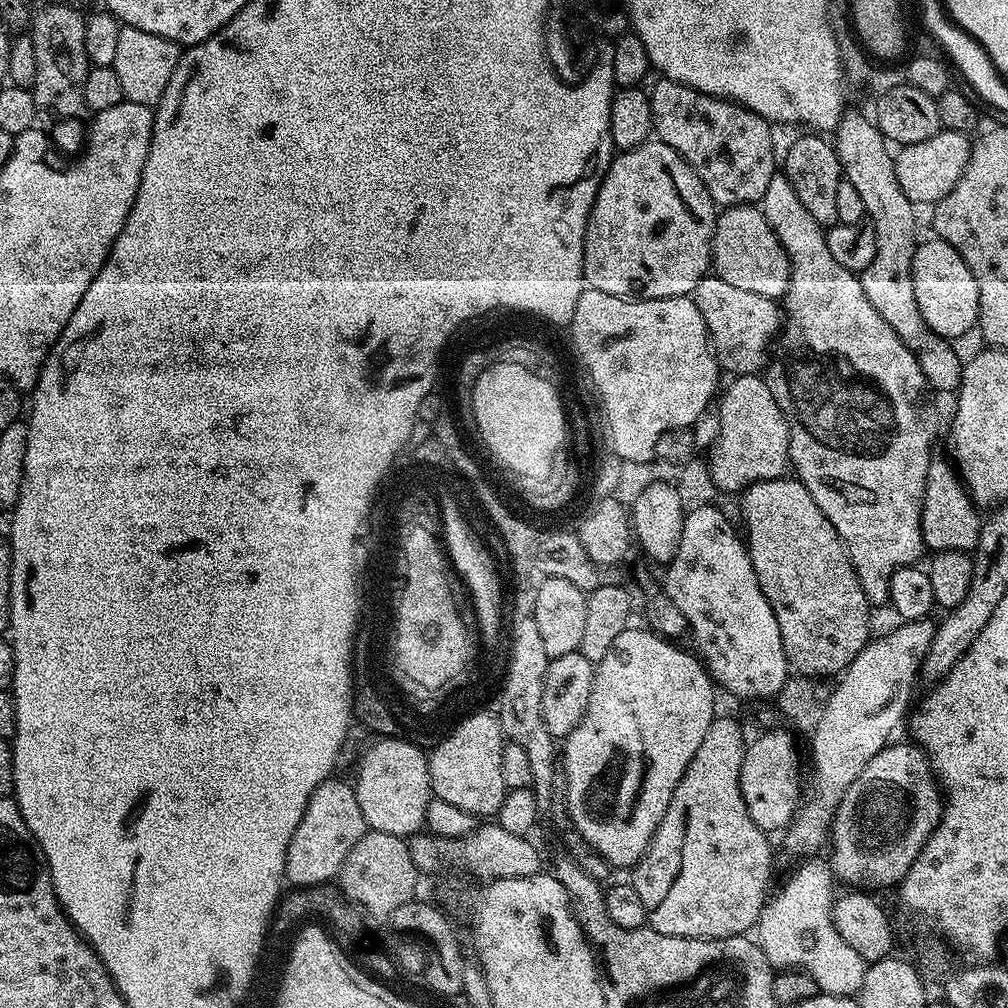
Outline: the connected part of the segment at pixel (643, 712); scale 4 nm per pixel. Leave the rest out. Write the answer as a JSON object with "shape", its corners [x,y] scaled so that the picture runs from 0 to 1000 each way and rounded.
{"shape":[[[630,621],[619,623],[617,629],[613,629],[613,633],[609,633],[605,645],[601,645],[601,653],[597,653],[589,660],[591,668],[585,685],[585,696],[581,700],[581,708],[577,712],[577,716],[573,716],[571,723],[558,734],[558,778],[560,774],[560,794],[563,797],[563,810],[567,813],[564,813],[566,820],[570,821],[571,826],[580,837],[586,839],[588,845],[592,845],[611,863],[626,862],[639,850],[639,845],[645,839],[648,827],[653,823],[653,819],[665,800],[665,792],[669,788],[677,768],[685,760],[688,748],[692,748],[692,740],[696,740],[696,732],[700,732],[700,724],[704,724],[706,715],[712,706],[710,703],[711,684],[697,658],[686,646],[684,646],[685,648],[678,647],[677,644],[670,643],[672,641],[670,638],[664,637],[658,631],[636,623],[630,623]]]}

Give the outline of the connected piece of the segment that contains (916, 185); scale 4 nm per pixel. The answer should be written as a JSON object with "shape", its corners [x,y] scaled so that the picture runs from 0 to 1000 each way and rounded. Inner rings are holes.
{"shape":[[[939,129],[928,131],[923,137],[919,137],[919,141],[896,144],[887,155],[891,185],[895,185],[895,192],[899,192],[899,196],[903,196],[909,204],[927,204],[932,198],[938,196],[938,192],[946,188],[950,177],[954,177],[958,169],[964,144],[965,140],[957,132]]]}

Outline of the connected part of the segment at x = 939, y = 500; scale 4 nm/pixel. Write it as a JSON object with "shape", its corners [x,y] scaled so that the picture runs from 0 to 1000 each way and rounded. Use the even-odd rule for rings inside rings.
{"shape":[[[926,454],[919,474],[917,501],[913,515],[917,543],[925,550],[930,548],[963,549],[972,533],[974,508],[964,499],[959,484],[952,477],[952,469],[939,455],[938,456]]]}

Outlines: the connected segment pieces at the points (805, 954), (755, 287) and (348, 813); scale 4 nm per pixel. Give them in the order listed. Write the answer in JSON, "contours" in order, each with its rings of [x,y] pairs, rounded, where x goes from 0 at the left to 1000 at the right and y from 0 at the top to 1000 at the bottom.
{"contours":[[[[806,851],[798,855],[783,871],[782,878],[759,896],[748,929],[767,961],[792,960],[812,974],[816,987],[848,989],[855,978],[859,953],[827,923],[827,866],[820,856],[812,854]]],[[[727,202],[711,213],[710,230],[706,233],[706,266],[709,273],[716,276],[716,280],[724,280],[724,284],[732,284],[735,288],[744,288],[744,292],[756,292],[769,299],[777,295],[786,275],[786,265],[776,240],[772,240],[758,211],[745,202]]],[[[333,773],[319,775],[315,784],[308,788],[304,808],[300,808],[300,815],[296,815],[292,831],[288,831],[282,860],[282,868],[287,878],[321,879],[332,874],[337,868],[337,860],[343,847],[351,843],[351,835],[355,835],[355,831],[362,827],[359,800],[355,800],[352,781],[346,775],[344,778],[341,774]]]]}

